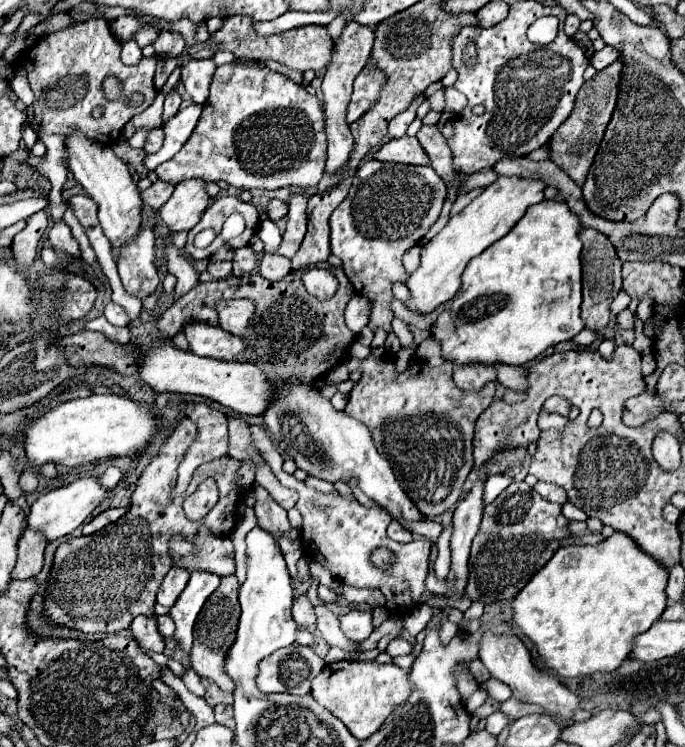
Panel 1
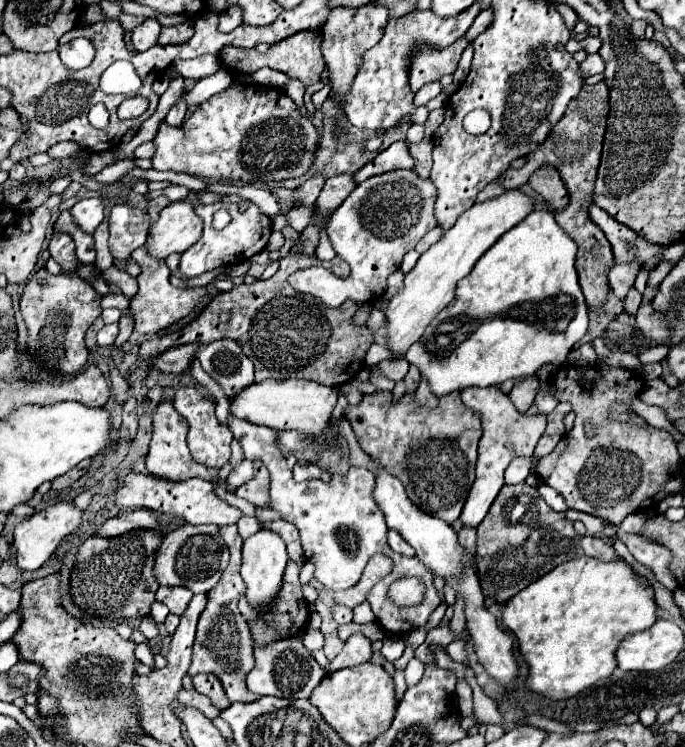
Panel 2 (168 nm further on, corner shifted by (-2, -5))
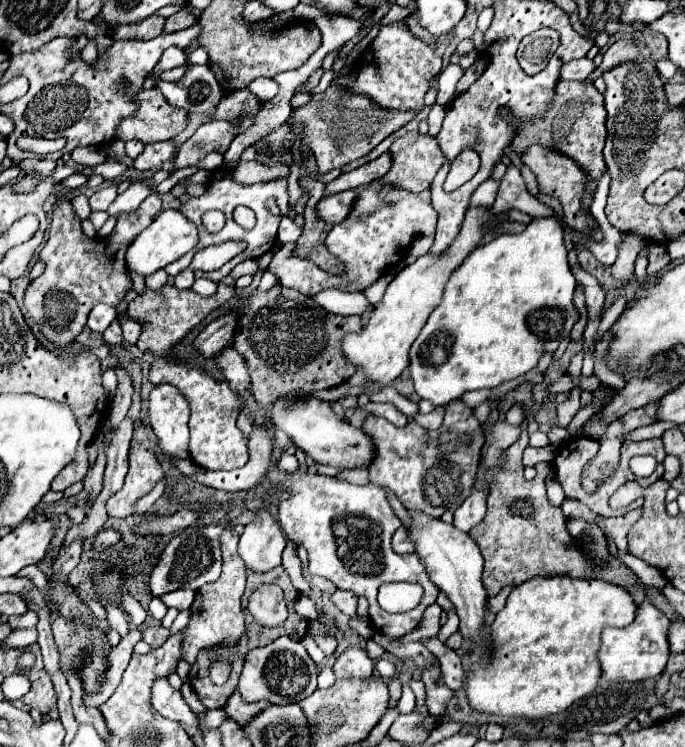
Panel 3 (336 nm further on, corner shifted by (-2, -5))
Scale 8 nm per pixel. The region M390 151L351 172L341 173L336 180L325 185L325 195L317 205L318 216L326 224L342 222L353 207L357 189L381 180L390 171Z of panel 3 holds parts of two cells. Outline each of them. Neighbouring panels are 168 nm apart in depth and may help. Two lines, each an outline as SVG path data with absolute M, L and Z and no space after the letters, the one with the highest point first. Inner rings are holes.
M386 151L379 158L351 170L351 172L341 173L336 180L325 185L325 195L360 189L361 186L371 184L370 182L374 180L381 180L390 171L390 167L391 155L390 151Z
M357 189L346 190L342 193L324 195L317 205L318 216L326 224L342 222L353 207Z

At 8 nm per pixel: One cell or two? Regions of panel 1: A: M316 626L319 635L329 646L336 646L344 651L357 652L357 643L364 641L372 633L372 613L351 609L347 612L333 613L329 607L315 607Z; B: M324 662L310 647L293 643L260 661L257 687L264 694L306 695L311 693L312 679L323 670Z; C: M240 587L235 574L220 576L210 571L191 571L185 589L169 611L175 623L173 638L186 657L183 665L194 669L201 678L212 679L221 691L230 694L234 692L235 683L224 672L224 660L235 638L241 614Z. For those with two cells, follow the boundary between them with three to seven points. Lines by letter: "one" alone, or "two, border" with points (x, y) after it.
A: two, border (337, 614), (336, 618), (341, 632), (356, 643)
B: one
C: two, border (222, 576), (219, 585), (202, 605), (192, 627), (192, 644), (187, 656), (190, 666)

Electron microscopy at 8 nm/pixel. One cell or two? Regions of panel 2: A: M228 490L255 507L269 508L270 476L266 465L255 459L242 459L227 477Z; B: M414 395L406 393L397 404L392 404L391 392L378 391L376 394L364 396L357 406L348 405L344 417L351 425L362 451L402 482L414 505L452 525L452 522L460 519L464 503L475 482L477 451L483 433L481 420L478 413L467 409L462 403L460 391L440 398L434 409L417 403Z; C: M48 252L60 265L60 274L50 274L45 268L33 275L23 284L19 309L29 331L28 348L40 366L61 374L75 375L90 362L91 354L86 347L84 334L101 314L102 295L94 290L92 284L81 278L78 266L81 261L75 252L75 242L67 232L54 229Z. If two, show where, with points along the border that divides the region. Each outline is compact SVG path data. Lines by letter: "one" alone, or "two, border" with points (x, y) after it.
A: two, border (253, 461), (253, 471), (250, 478), (232, 492)
B: one
C: one

